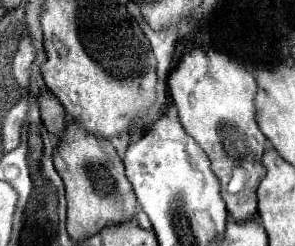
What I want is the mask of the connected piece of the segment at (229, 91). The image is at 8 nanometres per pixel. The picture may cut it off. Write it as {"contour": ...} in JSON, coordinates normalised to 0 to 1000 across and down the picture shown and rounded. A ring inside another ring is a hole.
{"contour":[[[658,191],[651,207],[617,215],[603,264],[576,289],[569,370],[603,443],[624,533],[692,606],[719,654],[719,695],[753,744],[753,809],[773,866],[800,898],[854,890],[868,866],[868,801],[841,793],[834,776],[773,785],[773,744],[786,728],[793,679],[841,687],[841,703],[868,687],[881,630],[902,606],[902,565],[868,508],[861,305],[827,280],[820,256],[780,240],[746,207]]]}

